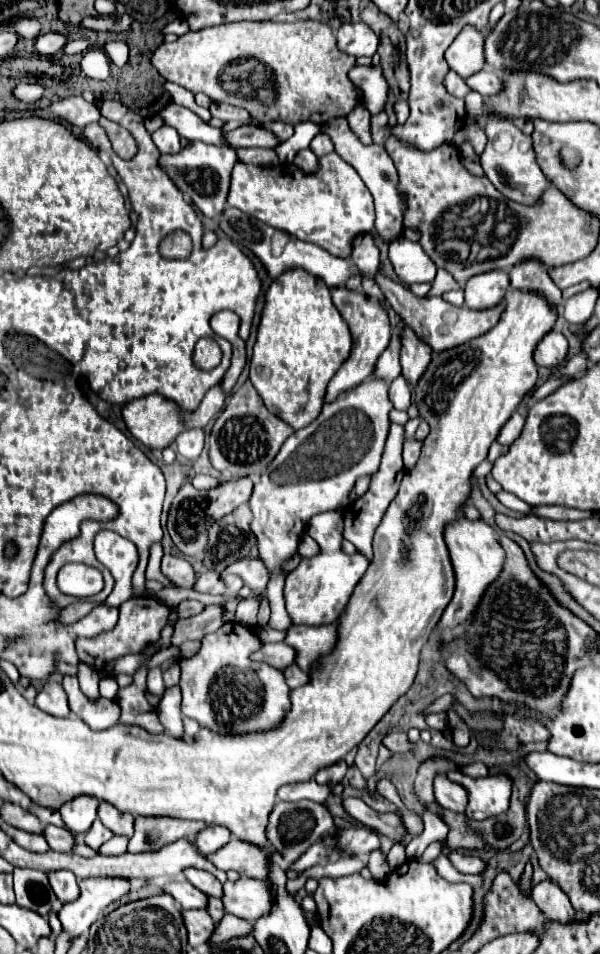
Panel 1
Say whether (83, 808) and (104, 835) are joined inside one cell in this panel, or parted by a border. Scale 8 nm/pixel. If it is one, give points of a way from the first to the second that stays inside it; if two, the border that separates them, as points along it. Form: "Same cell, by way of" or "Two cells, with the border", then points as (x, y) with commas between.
Two cells, with the border (83, 840), (85, 834), (89, 831), (89, 828), (91, 828), (91, 826), (93, 825), (93, 822), (96, 819), (98, 819)

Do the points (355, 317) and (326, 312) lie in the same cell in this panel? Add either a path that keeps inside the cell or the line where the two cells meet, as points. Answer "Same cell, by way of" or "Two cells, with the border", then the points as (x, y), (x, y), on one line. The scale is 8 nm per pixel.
Two cells, with the border (326, 393), (327, 386), (337, 373), (337, 370), (349, 359), (354, 342), (349, 325), (333, 304), (330, 287)

